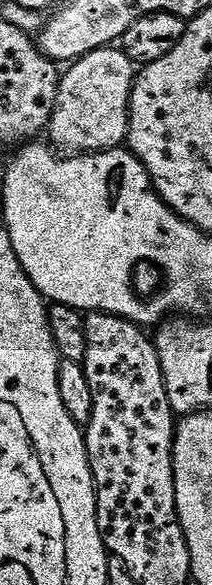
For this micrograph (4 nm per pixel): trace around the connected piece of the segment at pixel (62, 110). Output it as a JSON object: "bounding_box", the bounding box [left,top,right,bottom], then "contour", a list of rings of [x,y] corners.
{"bounding_box":[49,47,137,151],"contour":[[[106,47],[89,51],[70,62],[68,73],[59,79],[59,94],[55,96],[55,109],[49,118],[51,137],[59,145],[68,145],[71,151],[106,151],[118,149],[127,140],[131,86],[137,76],[136,66],[119,47]]]}

